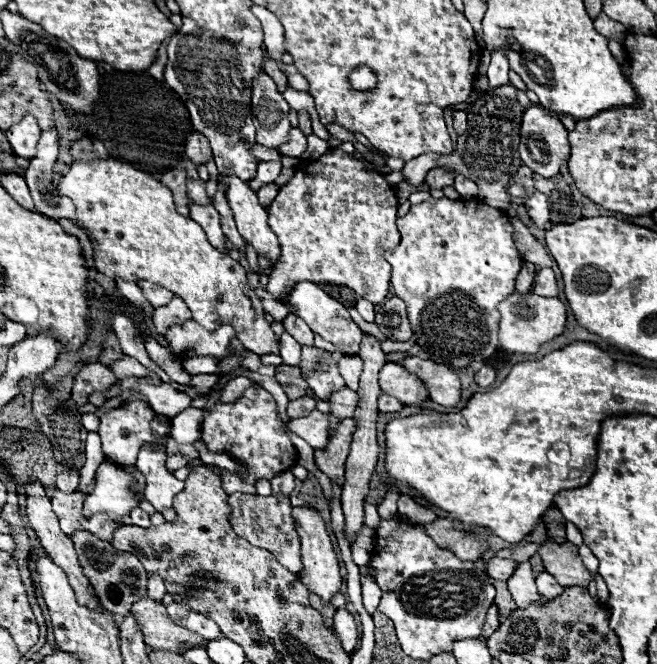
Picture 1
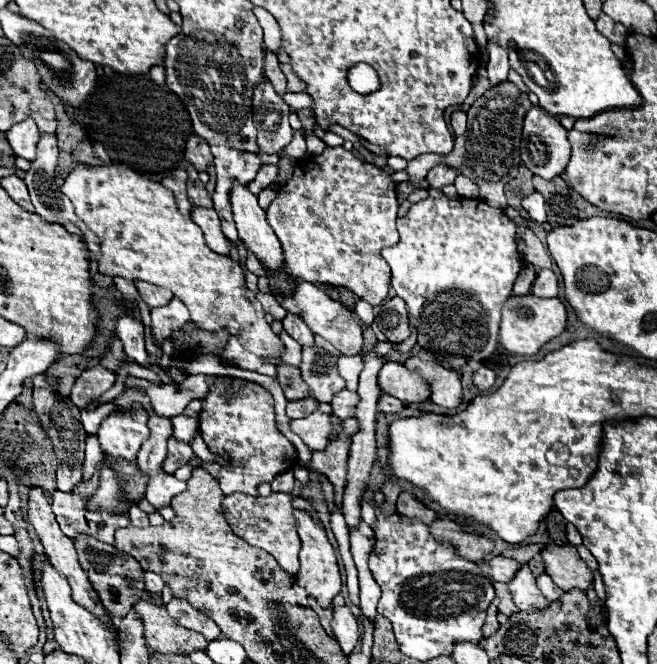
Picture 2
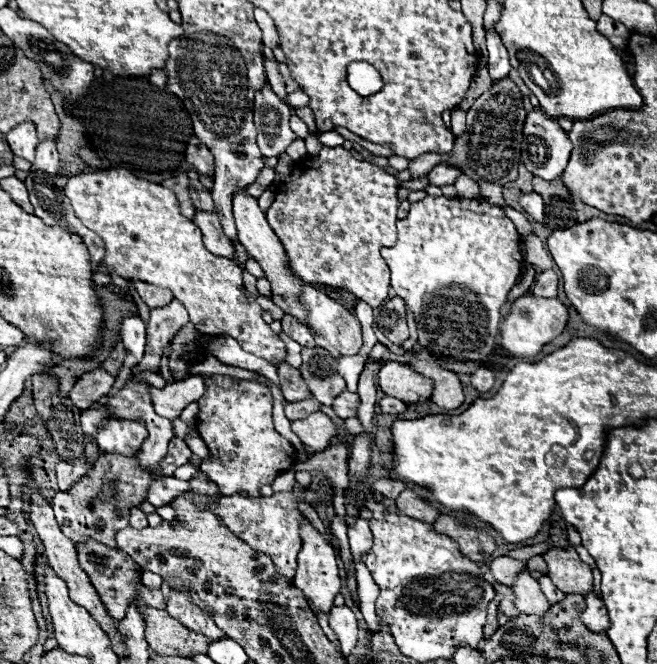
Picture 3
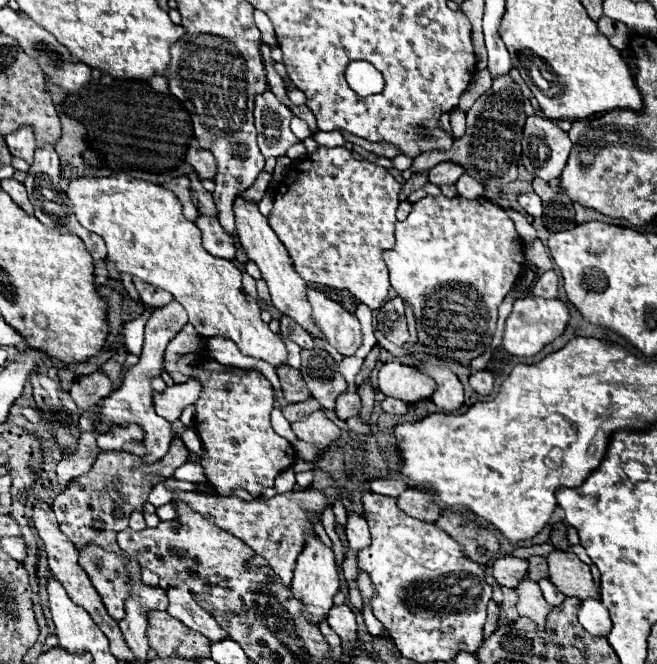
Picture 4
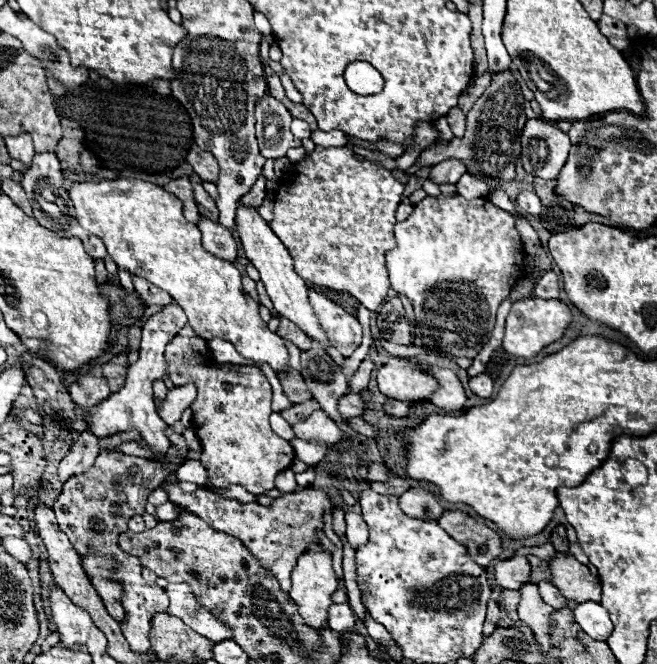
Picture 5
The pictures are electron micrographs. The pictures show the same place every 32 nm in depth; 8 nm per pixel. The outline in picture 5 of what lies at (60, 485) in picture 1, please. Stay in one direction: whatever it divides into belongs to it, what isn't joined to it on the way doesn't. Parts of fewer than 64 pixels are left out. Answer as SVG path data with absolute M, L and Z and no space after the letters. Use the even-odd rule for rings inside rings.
M88 432L80 434L80 438L72 444L70 452L64 456L64 460L58 466L60 480L68 480L68 476L86 472L94 464L96 456L100 452L102 452L102 448L94 434L88 434Z

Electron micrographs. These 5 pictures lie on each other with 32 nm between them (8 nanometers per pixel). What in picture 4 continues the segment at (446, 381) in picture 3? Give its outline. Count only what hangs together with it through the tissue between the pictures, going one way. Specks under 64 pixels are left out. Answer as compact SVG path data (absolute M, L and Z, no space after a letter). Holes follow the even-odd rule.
M418 362L416 364L418 370L426 372L428 376L432 376L438 384L434 396L430 396L430 400L444 408L444 410L458 410L462 408L464 404L464 390L462 390L462 384L458 380L458 376L448 370L448 368L440 368L440 366L432 366L432 364L424 364L424 362Z

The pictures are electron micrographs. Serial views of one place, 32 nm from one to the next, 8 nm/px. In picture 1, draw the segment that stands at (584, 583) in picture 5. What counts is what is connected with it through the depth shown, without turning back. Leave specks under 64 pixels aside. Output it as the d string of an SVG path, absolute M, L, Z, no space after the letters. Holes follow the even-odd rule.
M546 542L540 546L538 554L542 556L546 572L550 572L556 582L562 588L568 586L588 586L592 580L590 570L584 566L584 562L578 556L578 546L566 542L566 544L556 544L556 542Z

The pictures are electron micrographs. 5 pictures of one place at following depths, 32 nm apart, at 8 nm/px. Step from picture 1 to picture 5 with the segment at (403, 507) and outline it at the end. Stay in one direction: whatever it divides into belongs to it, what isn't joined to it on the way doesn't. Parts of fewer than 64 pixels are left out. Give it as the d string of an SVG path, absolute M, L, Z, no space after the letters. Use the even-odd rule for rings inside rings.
M416 486L416 488L410 488L408 492L404 492L400 496L400 508L408 516L414 516L414 518L422 518L426 514L426 510L432 514L432 518L438 518L438 516L442 516L446 512L440 506L434 492L430 492L424 486Z

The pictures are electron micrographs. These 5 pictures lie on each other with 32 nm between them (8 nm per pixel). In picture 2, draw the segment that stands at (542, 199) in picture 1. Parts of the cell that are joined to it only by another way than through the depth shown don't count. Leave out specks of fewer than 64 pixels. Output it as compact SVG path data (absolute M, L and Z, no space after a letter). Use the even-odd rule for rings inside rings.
M532 192L528 196L522 198L522 208L530 214L530 218L538 224L544 224L546 222L546 202L542 198L542 194L538 192Z

